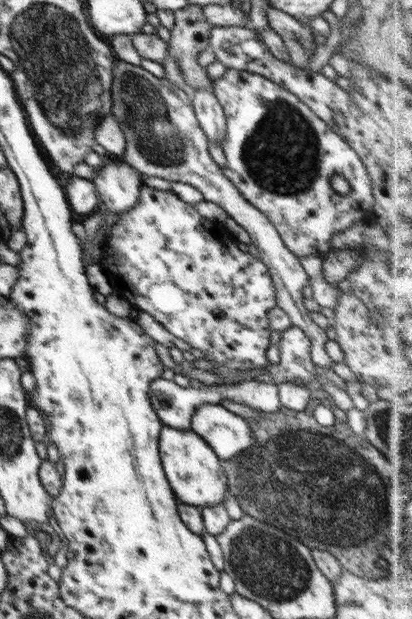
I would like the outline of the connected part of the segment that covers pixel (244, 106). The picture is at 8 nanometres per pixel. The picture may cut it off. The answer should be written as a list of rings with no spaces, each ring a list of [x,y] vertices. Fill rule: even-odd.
[[[228,69],[226,73],[224,73],[224,76],[219,79],[213,79],[213,92],[216,97],[218,97],[227,120],[226,133],[224,133],[222,144],[220,144],[223,148],[224,156],[226,156],[226,165],[221,168],[222,174],[230,179],[230,182],[238,188],[240,195],[251,206],[256,207],[270,219],[270,222],[276,227],[280,238],[282,238],[286,248],[288,248],[290,252],[293,252],[299,257],[316,256],[320,254],[320,252],[329,256],[332,248],[328,244],[332,234],[344,232],[344,230],[348,230],[352,224],[368,221],[370,213],[375,206],[375,199],[373,198],[372,182],[367,167],[363,164],[358,153],[353,148],[350,148],[350,145],[347,142],[344,142],[344,139],[341,136],[338,136],[324,120],[318,118],[306,103],[302,102],[296,95],[292,94],[292,92],[272,82],[270,79],[244,70]],[[333,174],[340,174],[349,182],[350,192],[348,192],[346,196],[337,194],[332,188],[330,180]]]

